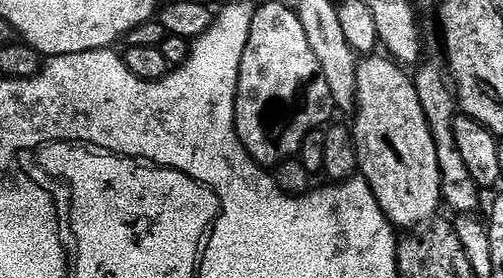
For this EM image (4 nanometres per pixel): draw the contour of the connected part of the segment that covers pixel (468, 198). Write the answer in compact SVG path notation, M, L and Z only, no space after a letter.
M440 58L429 59L416 68L413 84L419 93L419 105L423 105L423 117L427 117L427 129L431 133L431 141L435 141L435 157L439 161L439 177L441 178L441 197L444 206L450 207L453 213L463 215L474 214L481 203L482 188L478 187L475 177L467 170L467 164L459 153L459 145L455 145L454 121L459 114L459 104L454 88L451 86L447 67Z

